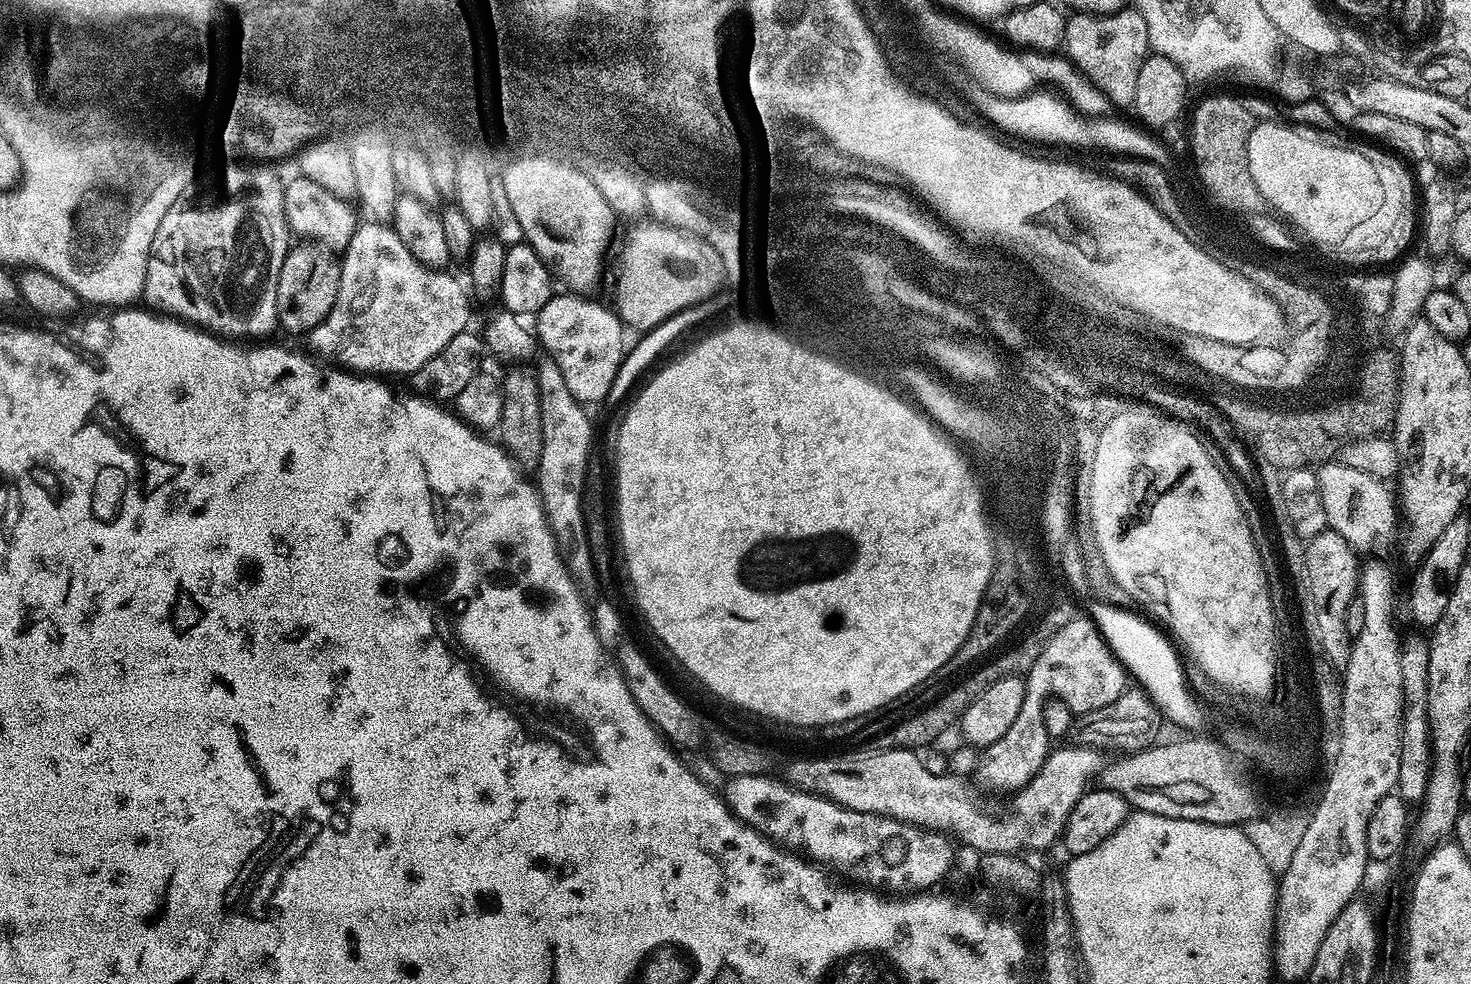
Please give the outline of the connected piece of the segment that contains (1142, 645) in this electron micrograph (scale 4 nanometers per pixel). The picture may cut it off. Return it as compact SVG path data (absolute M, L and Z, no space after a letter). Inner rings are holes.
M1093 598L1087 601L1087 617L1095 622L1117 660L1131 677L1133 675L1138 680L1137 685L1160 709L1163 717L1184 730L1198 734L1199 726L1206 720L1206 714L1203 709L1198 708L1188 689L1183 661L1178 658L1177 647L1170 644L1171 639L1162 630L1161 633L1134 614L1135 611L1131 609L1116 607Z

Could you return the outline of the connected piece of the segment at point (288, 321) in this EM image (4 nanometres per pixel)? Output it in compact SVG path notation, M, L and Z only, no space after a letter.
M300 242L300 245L293 245L283 260L282 270L279 271L278 289L276 293L277 316L279 327L290 334L307 335L316 325L320 325L328 316L330 310L337 300L338 286L340 285L341 274L337 257L315 242Z

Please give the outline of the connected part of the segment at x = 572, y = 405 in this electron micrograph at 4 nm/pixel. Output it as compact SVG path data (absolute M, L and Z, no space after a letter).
M544 358L534 368L537 386L540 388L542 418L542 450L539 463L534 468L534 483L544 504L544 513L548 516L548 526L556 546L560 549L560 558L568 569L568 575L577 585L592 584L594 580L591 554L587 546L587 530L584 528L583 492L584 477L587 474L588 457L593 455L592 424L583 412L581 401L570 394L562 378L562 370L550 358Z

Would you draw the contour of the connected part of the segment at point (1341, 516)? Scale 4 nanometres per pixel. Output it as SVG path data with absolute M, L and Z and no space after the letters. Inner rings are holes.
M1341 462L1321 463L1315 469L1318 494L1322 494L1322 510L1326 510L1328 528L1342 534L1346 542L1357 550L1374 543L1379 536L1388 536L1398 524L1398 508L1394 492L1383 484L1379 475L1356 469Z

